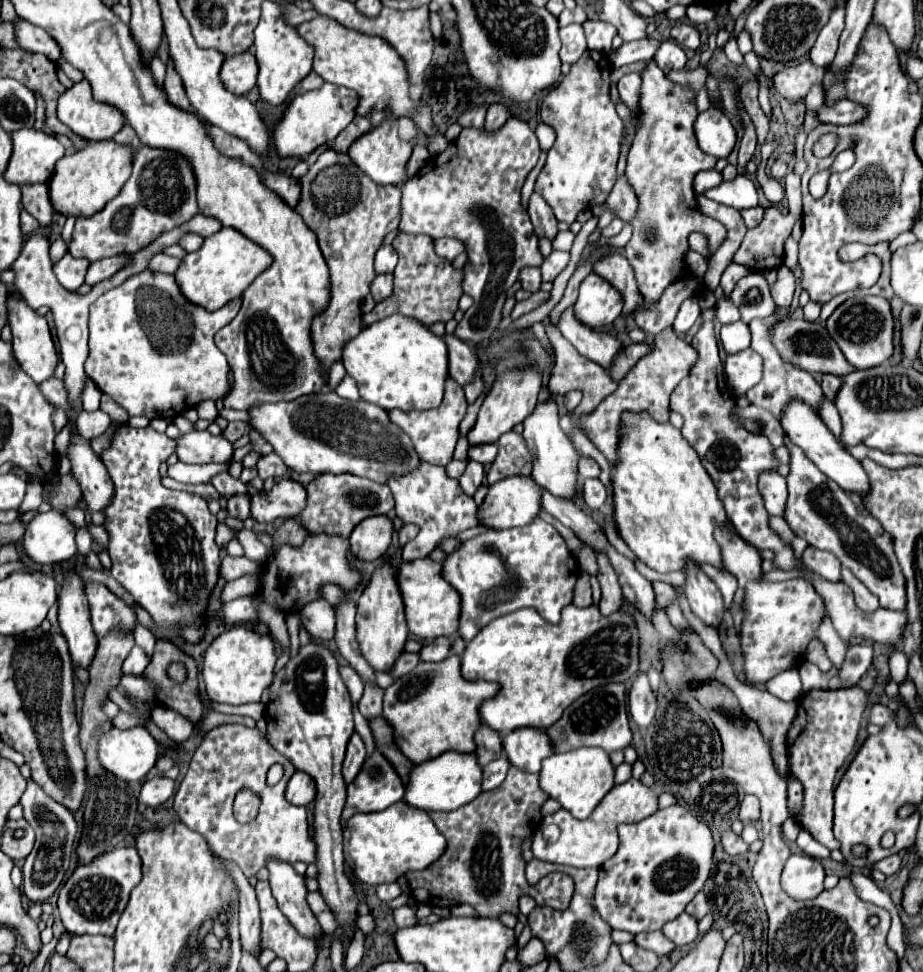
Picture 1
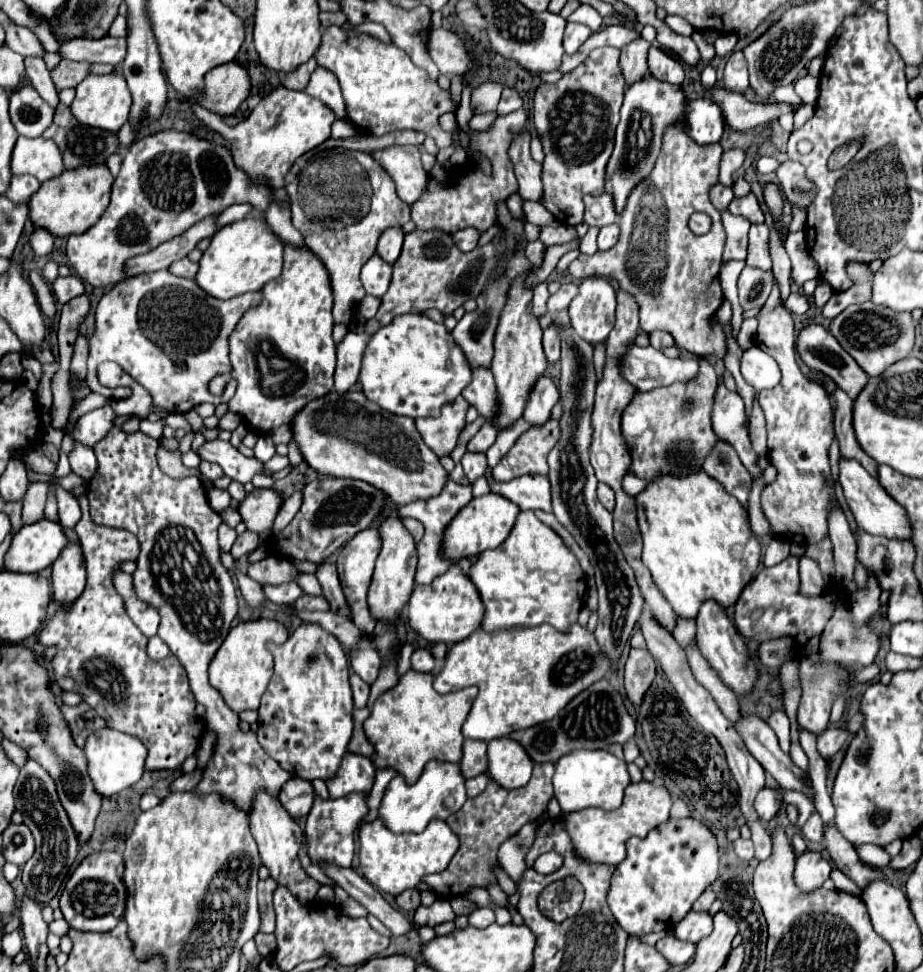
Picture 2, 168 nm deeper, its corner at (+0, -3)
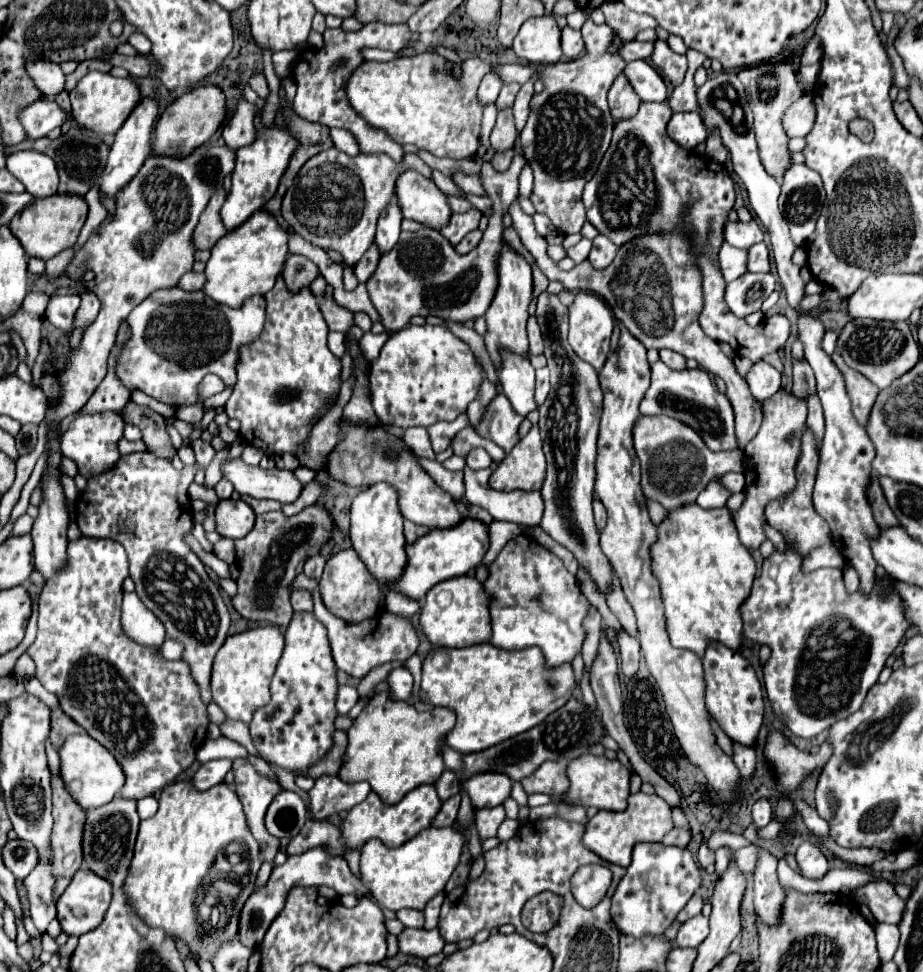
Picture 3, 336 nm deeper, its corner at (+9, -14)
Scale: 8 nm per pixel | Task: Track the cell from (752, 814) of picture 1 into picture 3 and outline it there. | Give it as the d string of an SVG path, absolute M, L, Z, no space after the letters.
M760 798L760 800L752 806L752 820L754 820L754 824L756 824L758 828L768 826L768 822L772 820L772 814L774 814L772 804L770 804L766 798Z

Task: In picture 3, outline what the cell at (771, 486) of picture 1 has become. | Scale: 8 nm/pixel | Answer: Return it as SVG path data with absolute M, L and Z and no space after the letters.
M662 362L650 364L650 386L640 402L640 414L646 416L672 416L690 428L694 428L700 438L706 442L710 450L736 450L738 440L734 434L734 412L726 398L726 394L720 394L710 378L710 374L702 368L684 368L684 370L672 370Z

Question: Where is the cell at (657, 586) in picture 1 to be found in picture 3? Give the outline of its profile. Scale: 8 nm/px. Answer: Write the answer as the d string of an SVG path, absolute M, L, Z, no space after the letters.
M708 714L709 722L714 732L714 735L717 739L718 745L721 749L730 757L732 757L733 750L732 750L732 741L730 738L725 734L725 732L719 727L717 722L712 718L710 714Z

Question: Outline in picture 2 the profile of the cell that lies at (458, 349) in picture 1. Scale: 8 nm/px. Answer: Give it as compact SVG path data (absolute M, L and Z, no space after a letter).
M473 369L473 381L463 391L463 397L479 411L483 419L493 421L493 417L497 417L497 387L489 369Z

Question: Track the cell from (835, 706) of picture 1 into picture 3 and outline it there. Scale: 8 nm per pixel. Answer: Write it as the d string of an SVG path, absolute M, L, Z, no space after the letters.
M874 880L862 888L854 888L852 900L858 906L868 906L878 922L888 924L898 924L900 912L904 910L904 900L896 894L888 880Z

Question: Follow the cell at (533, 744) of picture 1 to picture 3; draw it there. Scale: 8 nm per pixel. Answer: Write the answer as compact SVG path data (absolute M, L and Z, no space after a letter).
M480 772L464 782L466 792L476 808L494 808L504 804L512 794L512 780L500 772Z

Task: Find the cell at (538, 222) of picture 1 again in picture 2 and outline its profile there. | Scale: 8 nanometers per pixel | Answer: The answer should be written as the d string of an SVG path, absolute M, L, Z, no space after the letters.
M525 129L525 133L521 133L521 137L513 141L513 145L509 145L509 157L519 181L521 197L529 201L541 201L541 165L531 159L529 141L531 133L529 129Z

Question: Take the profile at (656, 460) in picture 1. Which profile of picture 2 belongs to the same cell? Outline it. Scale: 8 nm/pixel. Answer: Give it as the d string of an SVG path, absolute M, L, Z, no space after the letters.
M703 471L697 473L697 475L689 475L689 477L685 477L685 479L675 479L675 477L669 477L669 475L667 475L667 477L661 477L661 479L657 479L657 481L651 481L651 483L647 485L647 489L637 495L637 522L639 529L641 529L641 535L643 535L643 563L645 563L647 569L651 571L657 589L661 589L663 597L669 601L669 605L673 607L673 611L675 611L679 617L683 617L683 619L695 619L697 613L699 613L699 609L701 609L701 605L703 605L705 601L709 601L709 599L713 599L713 601L715 601L717 605L721 605L723 609L733 607L733 605L737 603L741 591L745 589L745 585L753 579L755 569L759 567L759 561L761 561L761 545L759 545L757 537L755 537L753 531L751 531L747 509L745 509L733 495L729 495L717 481L713 481L713 479L711 479L707 473L703 473Z

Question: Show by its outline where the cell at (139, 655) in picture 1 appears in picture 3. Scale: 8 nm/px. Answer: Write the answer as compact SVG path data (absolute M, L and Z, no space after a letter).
M166 640L160 648L158 648L158 656L164 660L178 660L180 652L184 648L180 648L180 644L176 644L176 640Z

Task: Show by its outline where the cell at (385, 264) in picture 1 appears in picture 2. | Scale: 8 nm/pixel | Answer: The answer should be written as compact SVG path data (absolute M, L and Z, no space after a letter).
M389 227L385 229L385 233L379 237L379 245L377 245L377 253L387 261L387 263L395 263L401 247L403 247L403 237L405 231L401 227Z

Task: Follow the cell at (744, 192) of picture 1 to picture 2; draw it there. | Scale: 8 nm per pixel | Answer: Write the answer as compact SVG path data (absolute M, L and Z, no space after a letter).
M753 193L747 195L747 197L743 197L743 199L735 197L731 201L731 205L729 205L729 213L731 215L741 215L741 217L749 219L751 223L763 223L765 221L763 211L759 207L759 201L757 201L757 197Z

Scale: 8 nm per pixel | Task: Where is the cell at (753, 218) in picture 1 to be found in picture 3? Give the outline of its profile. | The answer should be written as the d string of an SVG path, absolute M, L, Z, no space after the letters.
M760 242L748 248L748 272L768 272L768 270L770 270L770 258L766 244Z

